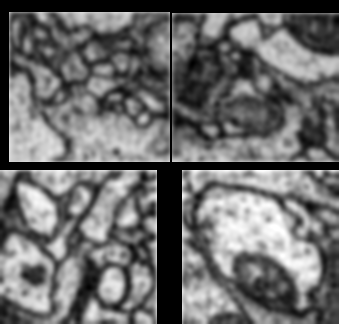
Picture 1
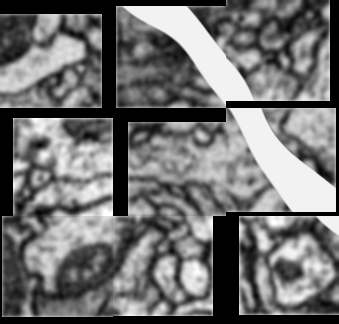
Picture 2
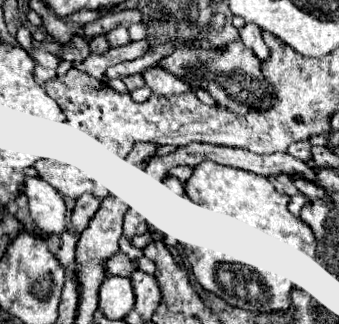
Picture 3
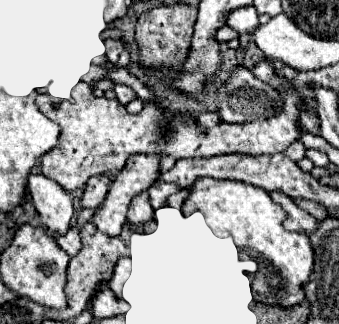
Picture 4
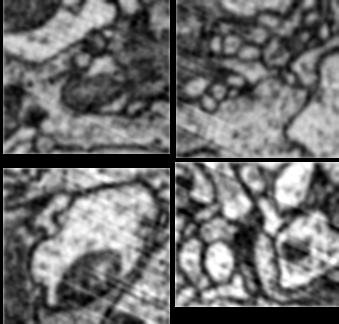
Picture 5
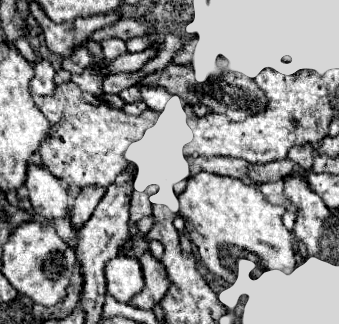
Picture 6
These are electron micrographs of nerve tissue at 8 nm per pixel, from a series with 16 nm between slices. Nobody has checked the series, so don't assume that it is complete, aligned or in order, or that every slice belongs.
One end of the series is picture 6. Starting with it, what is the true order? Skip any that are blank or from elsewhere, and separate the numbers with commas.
6, 3, 2, 5, 1, 4

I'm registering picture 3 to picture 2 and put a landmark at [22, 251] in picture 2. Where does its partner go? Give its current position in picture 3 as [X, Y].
[315, 235]

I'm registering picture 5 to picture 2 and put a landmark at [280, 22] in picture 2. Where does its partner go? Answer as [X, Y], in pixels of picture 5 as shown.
[280, 41]

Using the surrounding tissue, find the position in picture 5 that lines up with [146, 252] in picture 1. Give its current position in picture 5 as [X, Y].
[184, 228]

